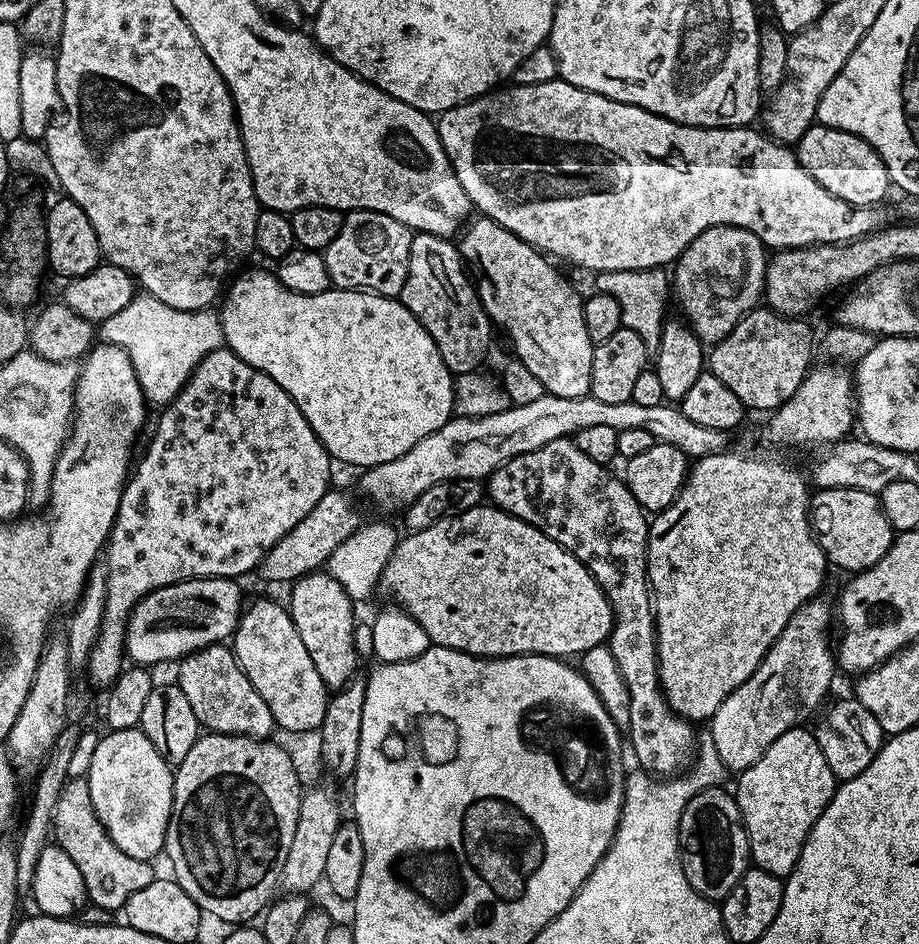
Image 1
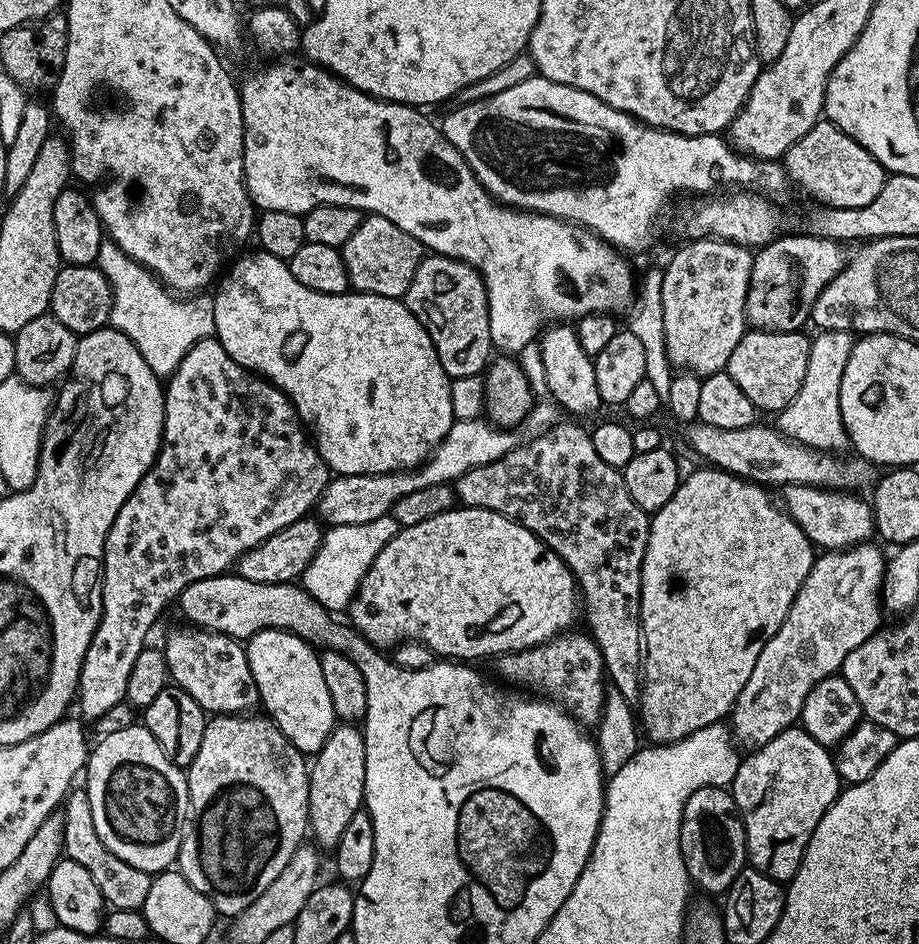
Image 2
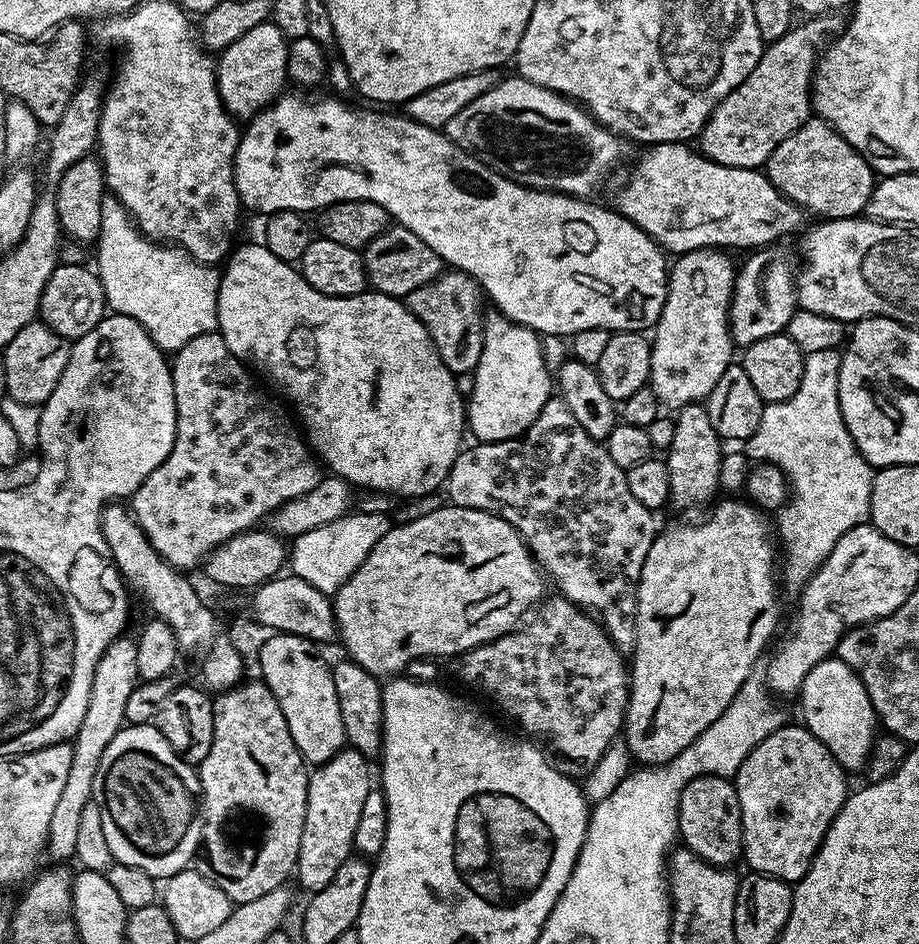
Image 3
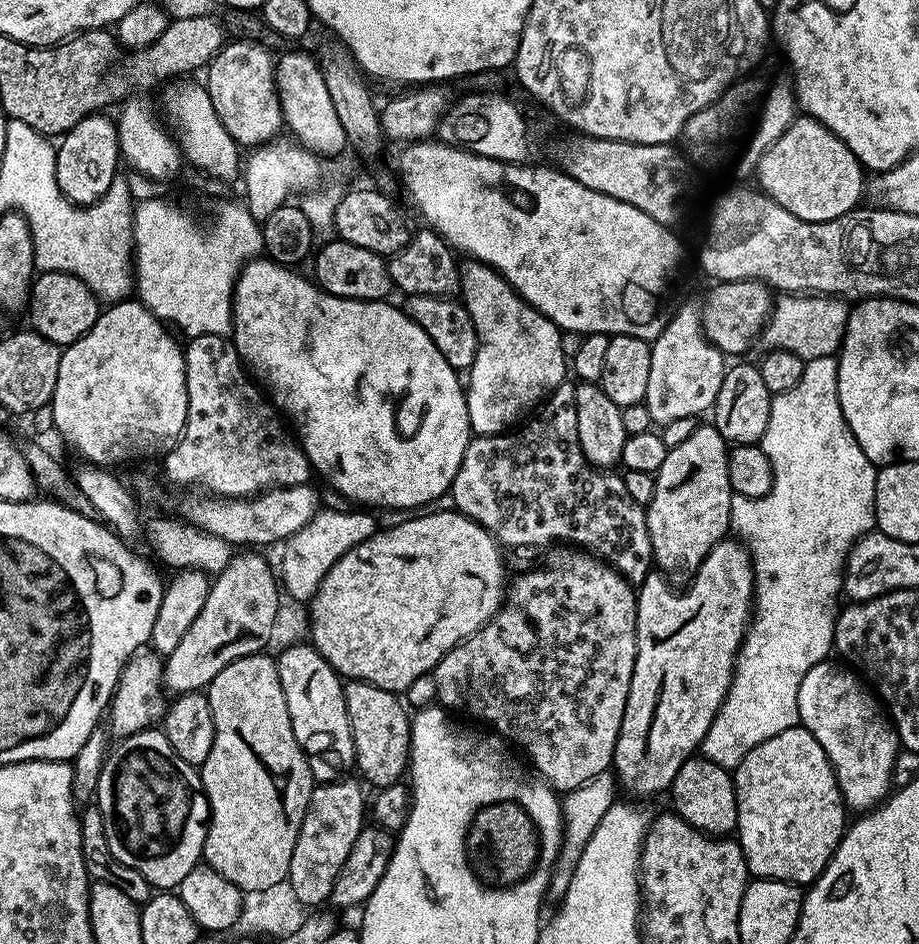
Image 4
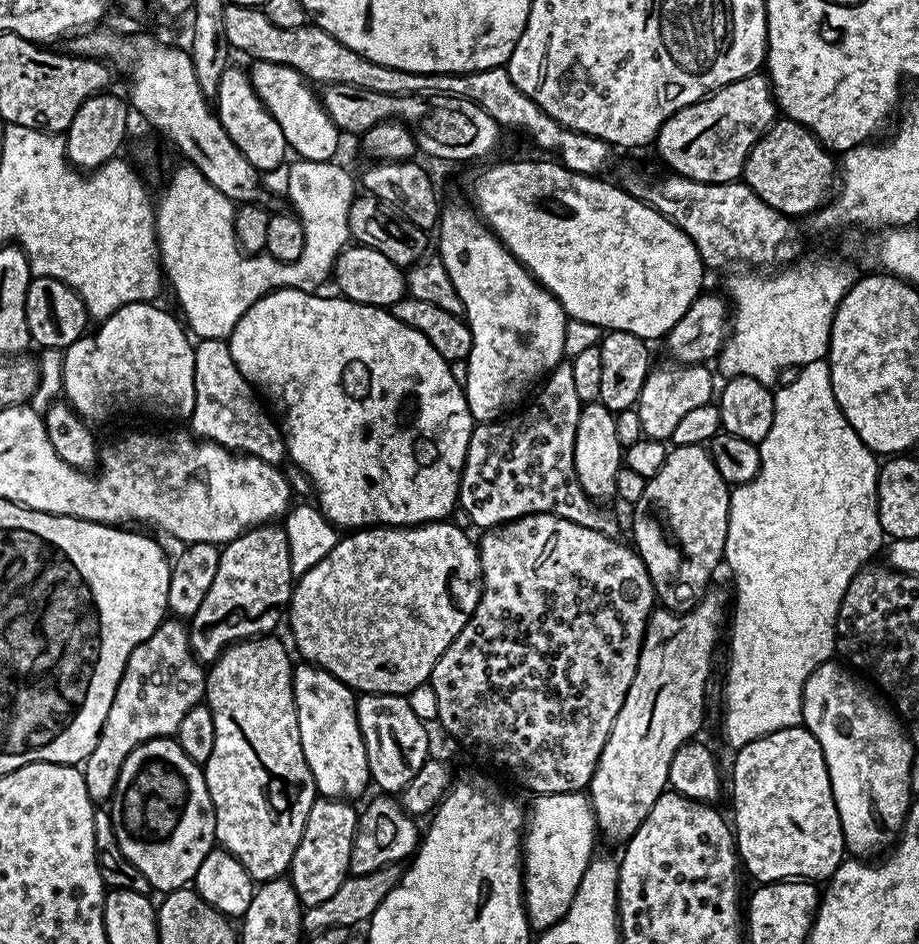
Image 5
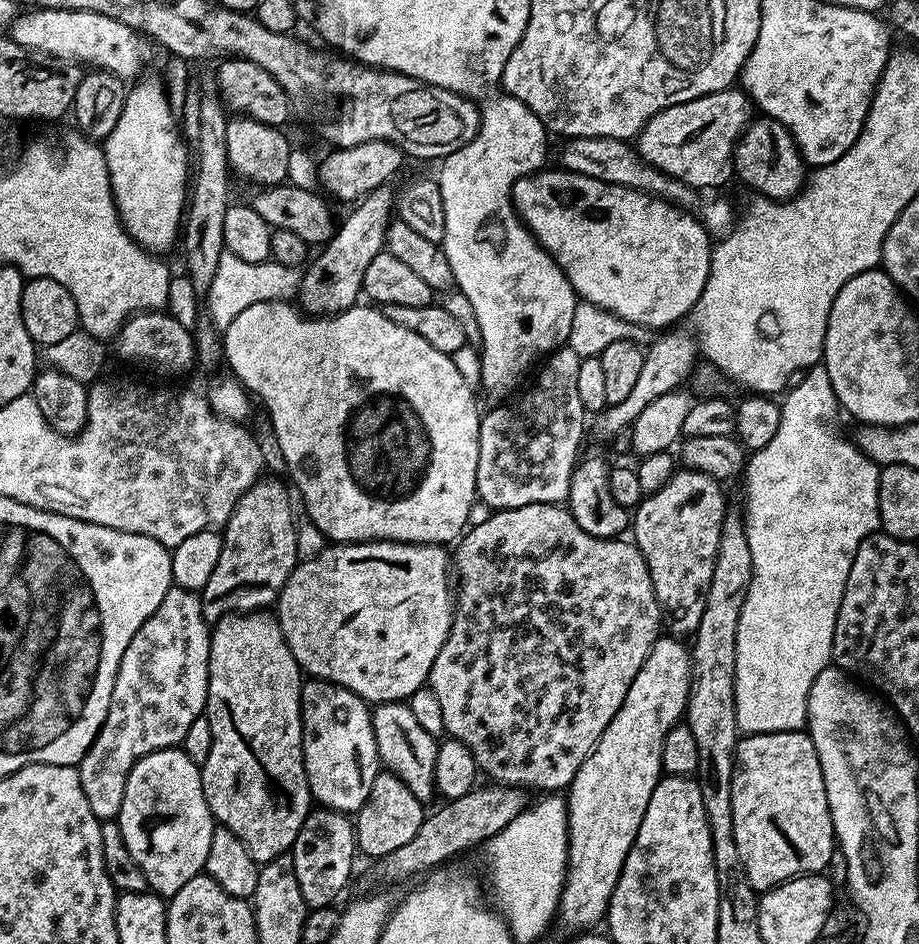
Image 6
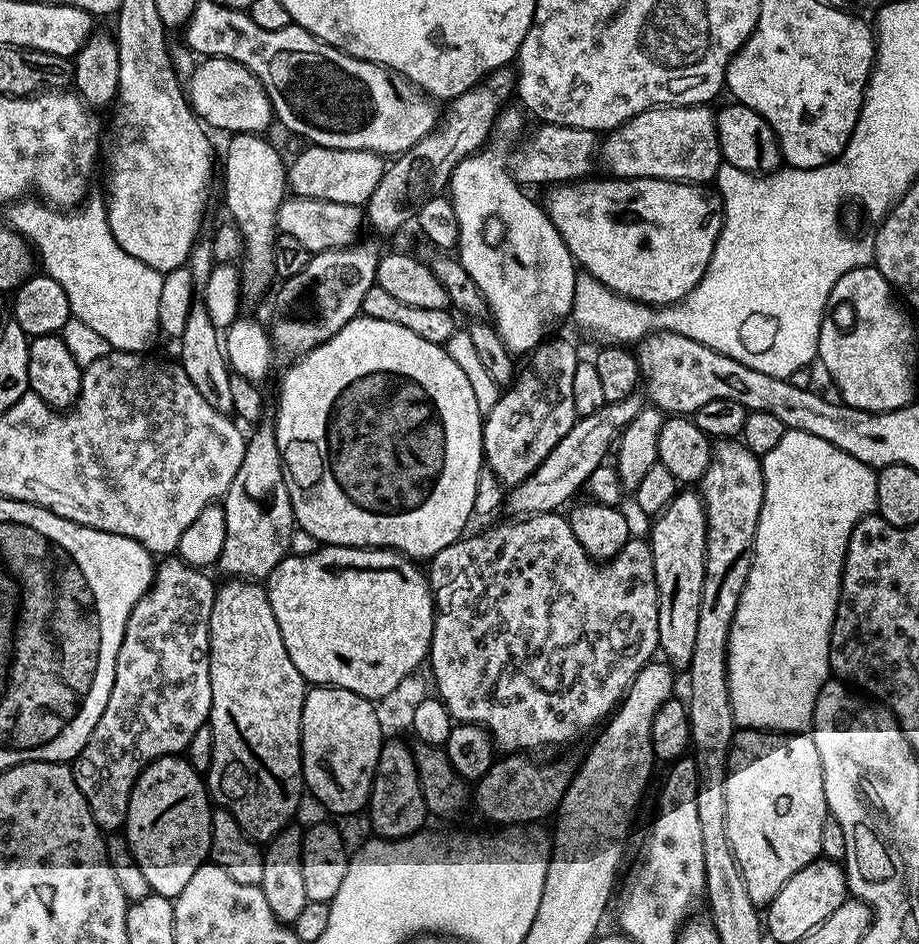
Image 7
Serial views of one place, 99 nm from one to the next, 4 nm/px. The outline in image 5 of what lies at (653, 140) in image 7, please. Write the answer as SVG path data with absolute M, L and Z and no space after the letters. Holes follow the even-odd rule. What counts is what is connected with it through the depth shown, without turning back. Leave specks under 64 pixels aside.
M767 75L747 76L674 113L658 130L654 149L664 159L665 169L694 182L725 184L740 180L750 150L777 116Z

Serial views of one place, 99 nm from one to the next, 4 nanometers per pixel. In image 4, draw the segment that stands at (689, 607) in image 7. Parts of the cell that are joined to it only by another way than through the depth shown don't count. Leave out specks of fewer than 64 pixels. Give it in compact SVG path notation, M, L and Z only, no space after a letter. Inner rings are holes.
M708 422L701 423L688 435L686 442L678 442L678 446L668 449L666 462L662 462L662 466L654 474L656 478L654 494L644 509L646 530L655 567L673 585L687 585L708 557L708 551L729 535L734 495L728 477L729 451L728 441L722 438L722 434L718 434L716 427Z

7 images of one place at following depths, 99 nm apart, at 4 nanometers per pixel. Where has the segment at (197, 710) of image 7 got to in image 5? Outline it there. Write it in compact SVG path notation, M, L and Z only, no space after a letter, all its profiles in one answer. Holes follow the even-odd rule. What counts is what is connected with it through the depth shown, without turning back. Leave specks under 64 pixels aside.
M168 618L163 624L139 644L130 654L124 667L122 678L118 682L118 690L114 694L114 702L110 702L110 714L106 714L106 722L102 726L102 734L94 746L94 750L82 765L86 790L93 802L111 801L116 779L122 768L122 762L138 746L147 740L163 740L175 737L182 718L195 704L201 703L206 696L206 672L199 660L192 655L192 647L188 641L187 627L179 619Z

